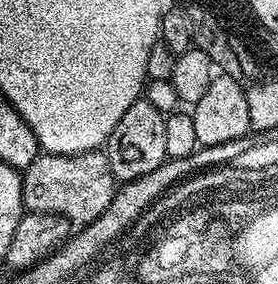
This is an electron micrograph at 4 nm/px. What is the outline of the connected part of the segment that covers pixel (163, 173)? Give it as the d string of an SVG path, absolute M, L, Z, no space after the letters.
M251 138L237 139L236 141L224 141L224 145L212 145L211 147L199 147L193 151L188 157L183 159L167 159L165 163L161 163L156 169L152 169L152 173L144 173L144 177L136 177L132 181L121 184L115 190L112 201L108 205L108 209L104 209L104 213L96 221L92 221L94 227L88 226L90 231L83 226L82 229L86 235L82 233L82 239L78 239L78 251L95 251L99 245L106 243L115 232L121 231L130 219L135 218L138 211L146 206L146 203L158 203L170 191L183 180L189 179L199 173L205 172L207 169L217 168L219 165L230 165L234 157L245 152L252 146Z

